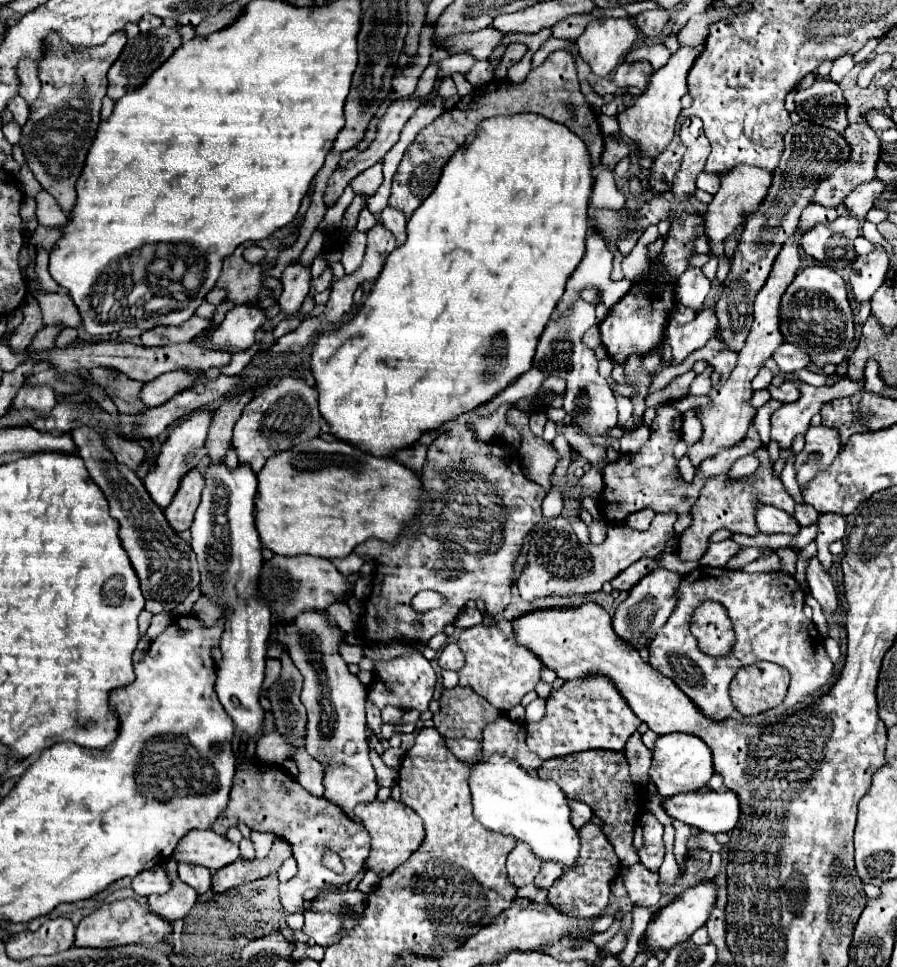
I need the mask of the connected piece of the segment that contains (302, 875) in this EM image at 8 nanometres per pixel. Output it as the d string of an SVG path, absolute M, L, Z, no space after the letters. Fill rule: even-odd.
M259 760L237 766L229 804L225 812L221 812L221 818L213 822L213 830L225 834L229 826L237 826L239 822L245 822L251 830L273 832L275 836L291 844L293 858L297 860L297 874L293 876L293 880L279 884L279 900L287 912L305 910L303 892L309 888L323 888L327 884L339 888L343 884L349 884L353 876L363 870L371 848L369 832L365 832L361 824L349 820L341 808L329 804L329 800L325 798L317 798L305 792L281 766L263 764ZM325 850L333 850L335 854L339 854L345 866L343 874L335 874L321 864L321 856Z

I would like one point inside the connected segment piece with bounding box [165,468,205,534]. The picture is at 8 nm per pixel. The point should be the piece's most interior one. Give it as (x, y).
(180, 514)

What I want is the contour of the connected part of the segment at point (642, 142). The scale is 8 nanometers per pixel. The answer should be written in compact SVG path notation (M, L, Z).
M699 44L695 48L681 46L669 58L669 62L663 68L653 72L647 90L635 100L635 104L629 110L619 112L615 116L617 122L619 122L621 132L629 140L635 140L641 146L643 154L649 154L651 158L657 158L665 150L665 146L671 142L671 138L675 136L675 122L677 122L677 116L681 114L681 96L687 94L687 74L689 74L689 68L695 64L697 56L701 56L703 50L705 50L705 44Z

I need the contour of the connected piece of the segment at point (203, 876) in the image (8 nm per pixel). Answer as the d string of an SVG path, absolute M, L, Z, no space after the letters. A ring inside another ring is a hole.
M179 862L177 874L185 884L195 888L197 894L205 894L207 890L211 890L211 870L209 868L201 868L189 862Z

